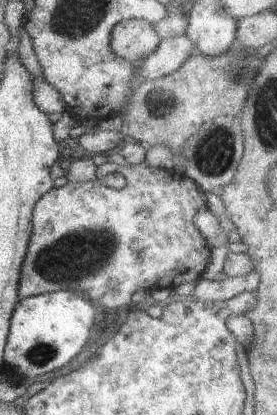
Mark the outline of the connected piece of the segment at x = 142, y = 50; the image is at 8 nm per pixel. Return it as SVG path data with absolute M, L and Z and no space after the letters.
M139 19L122 20L111 31L109 46L127 62L138 62L152 53L161 42L153 26Z

